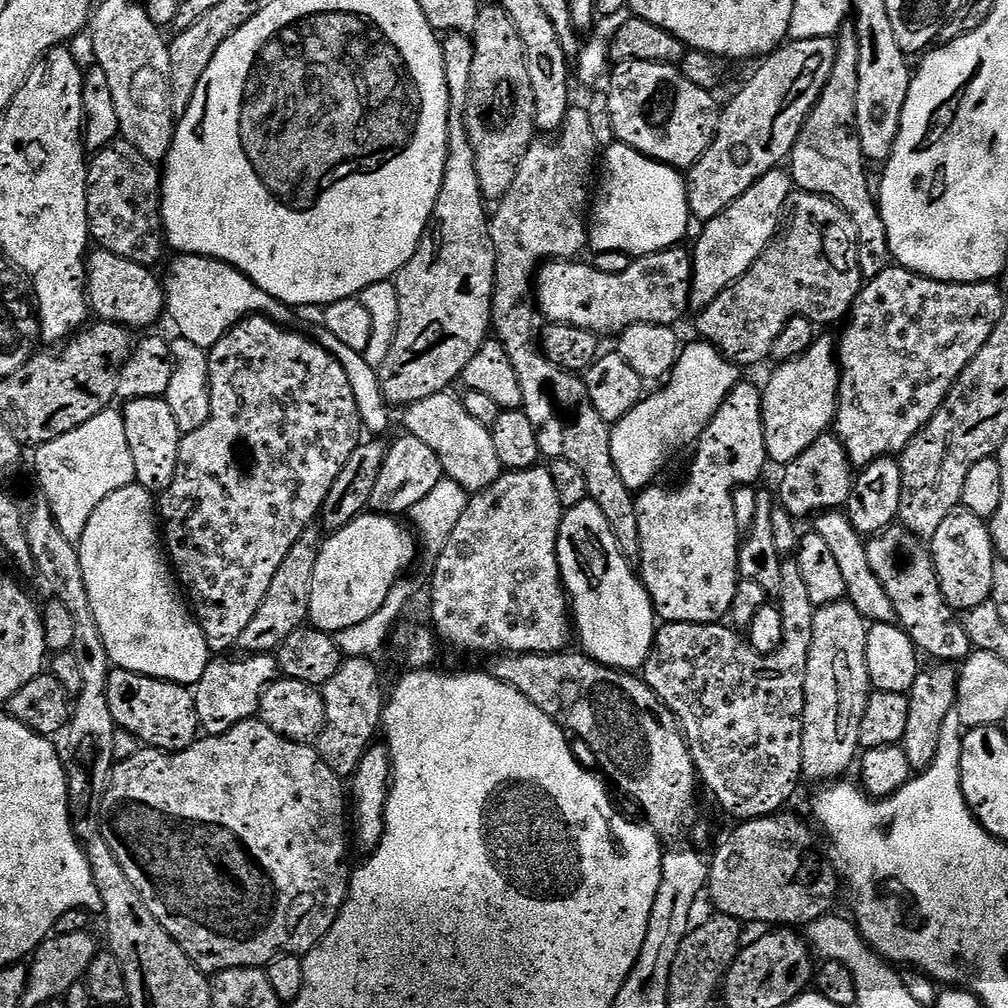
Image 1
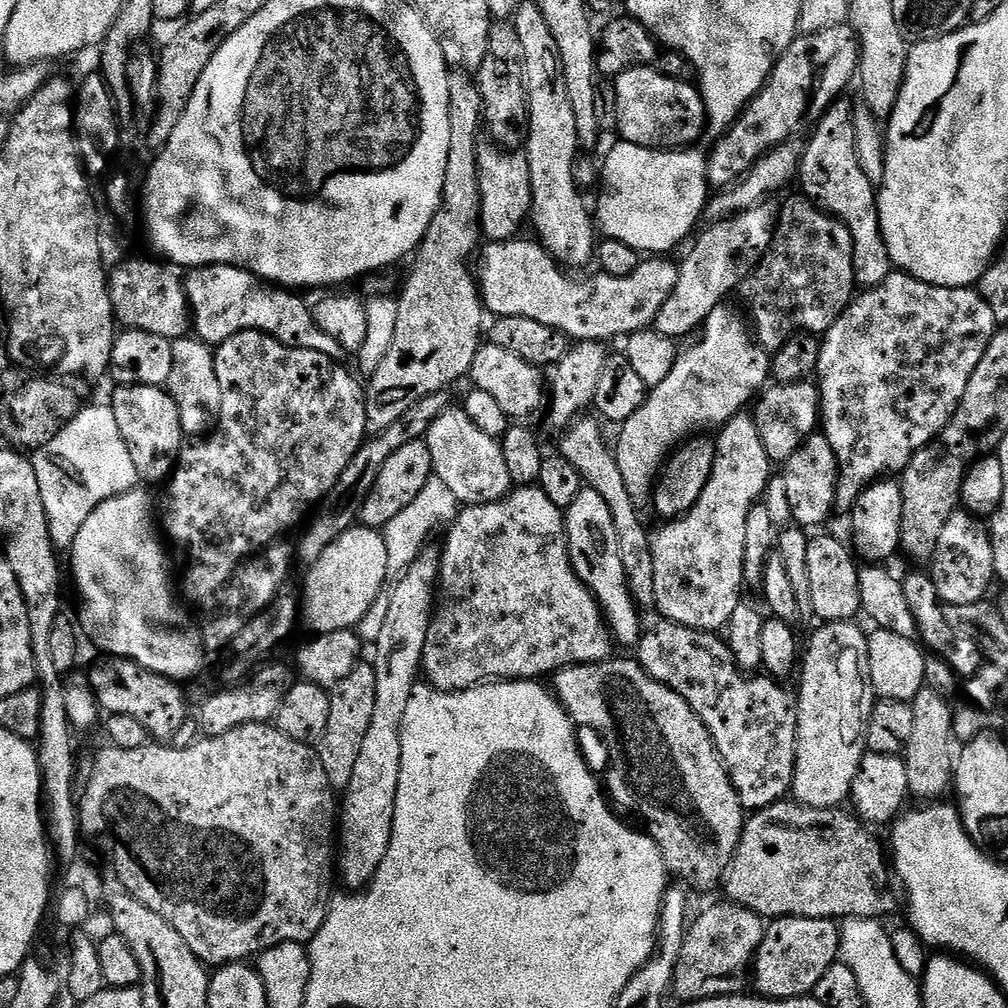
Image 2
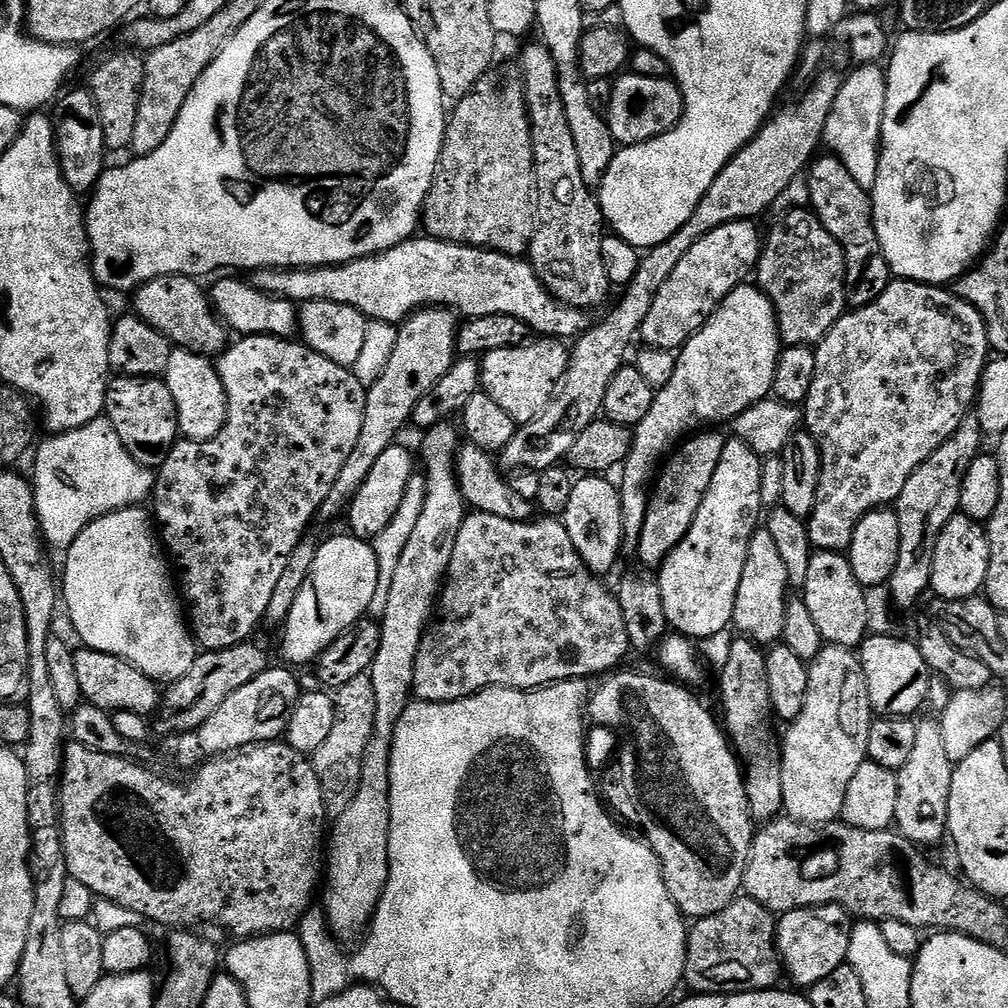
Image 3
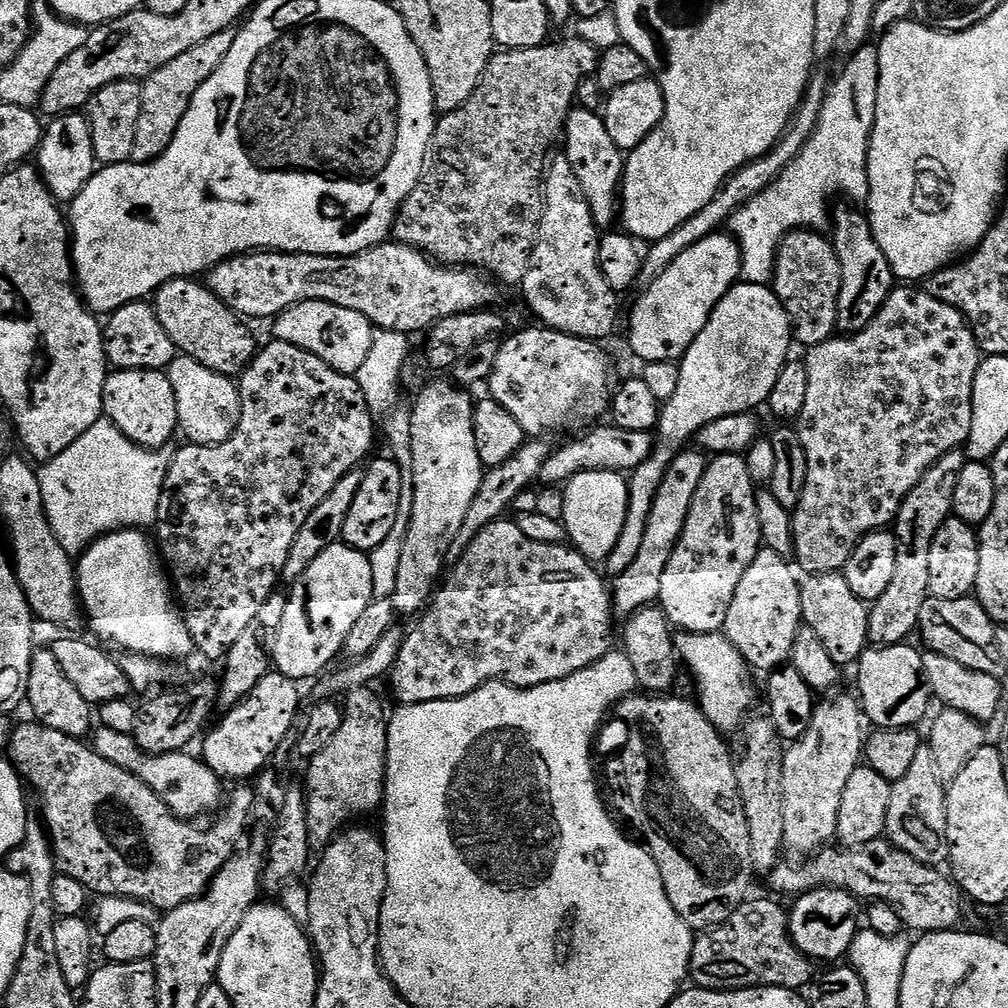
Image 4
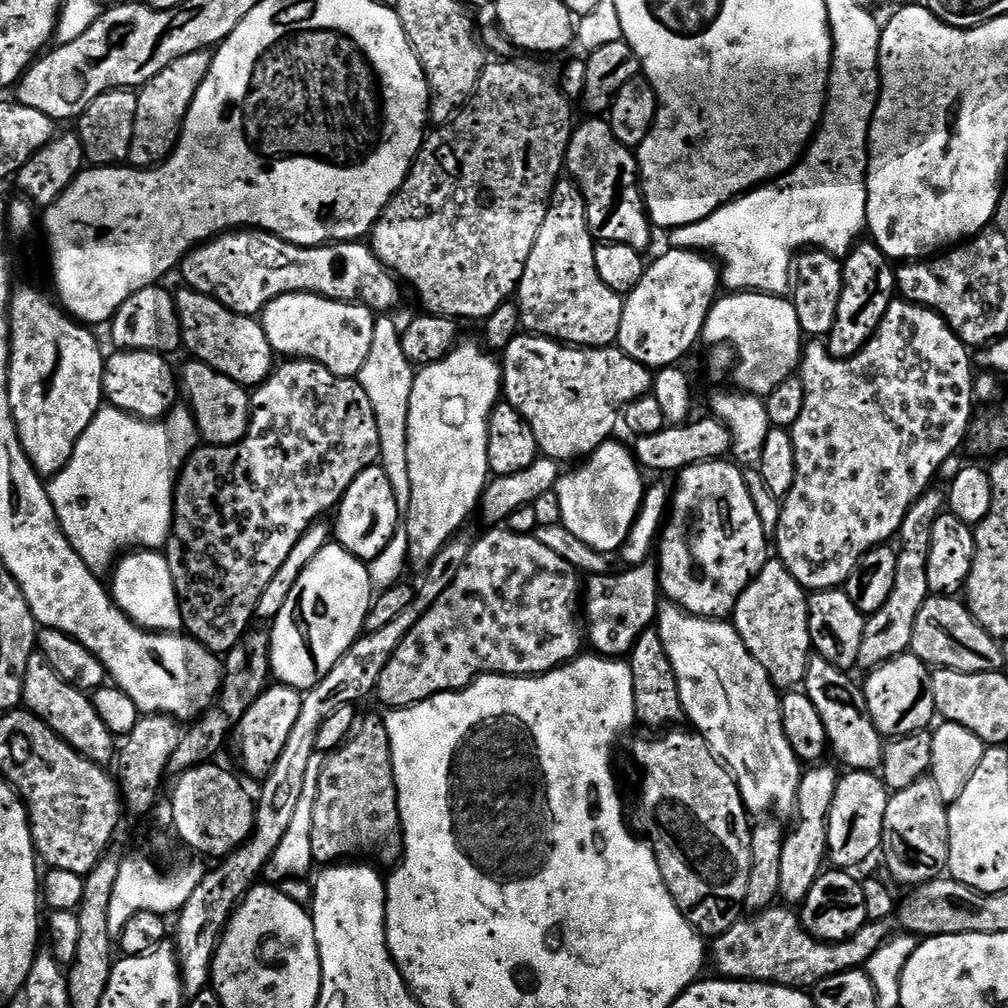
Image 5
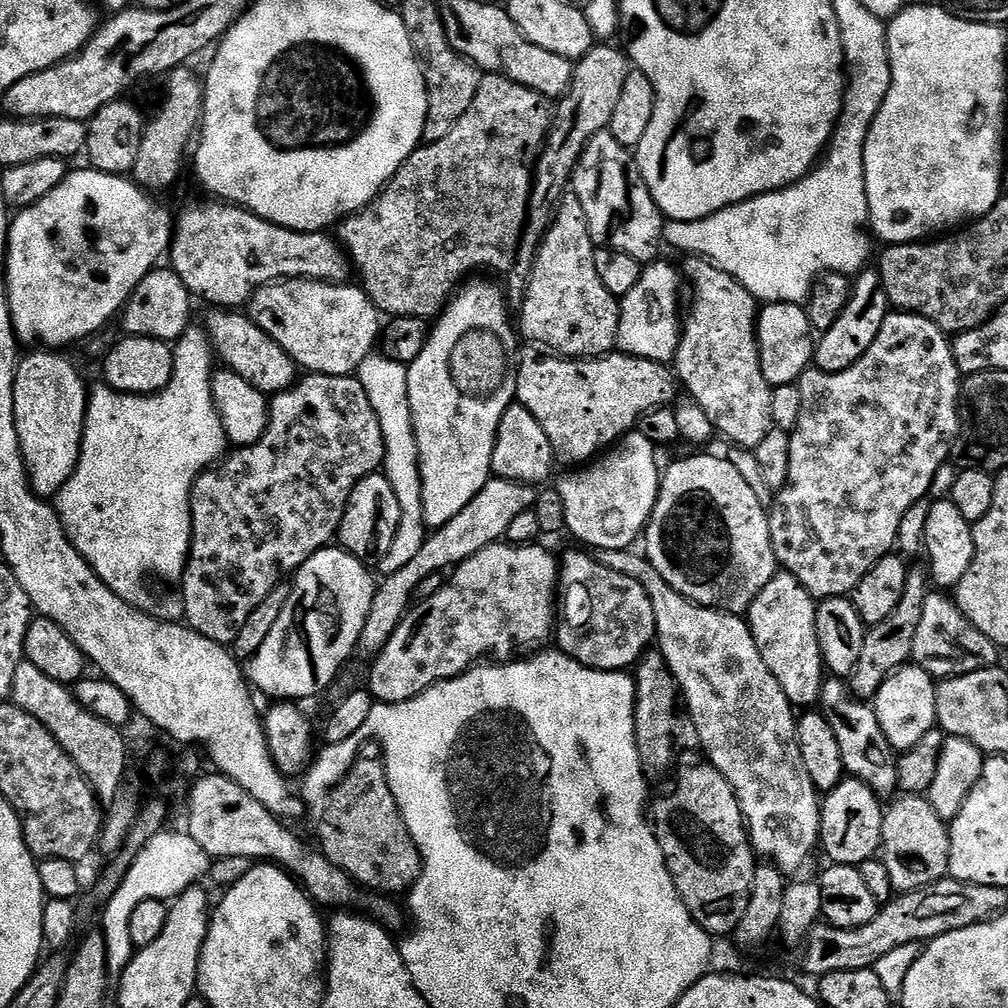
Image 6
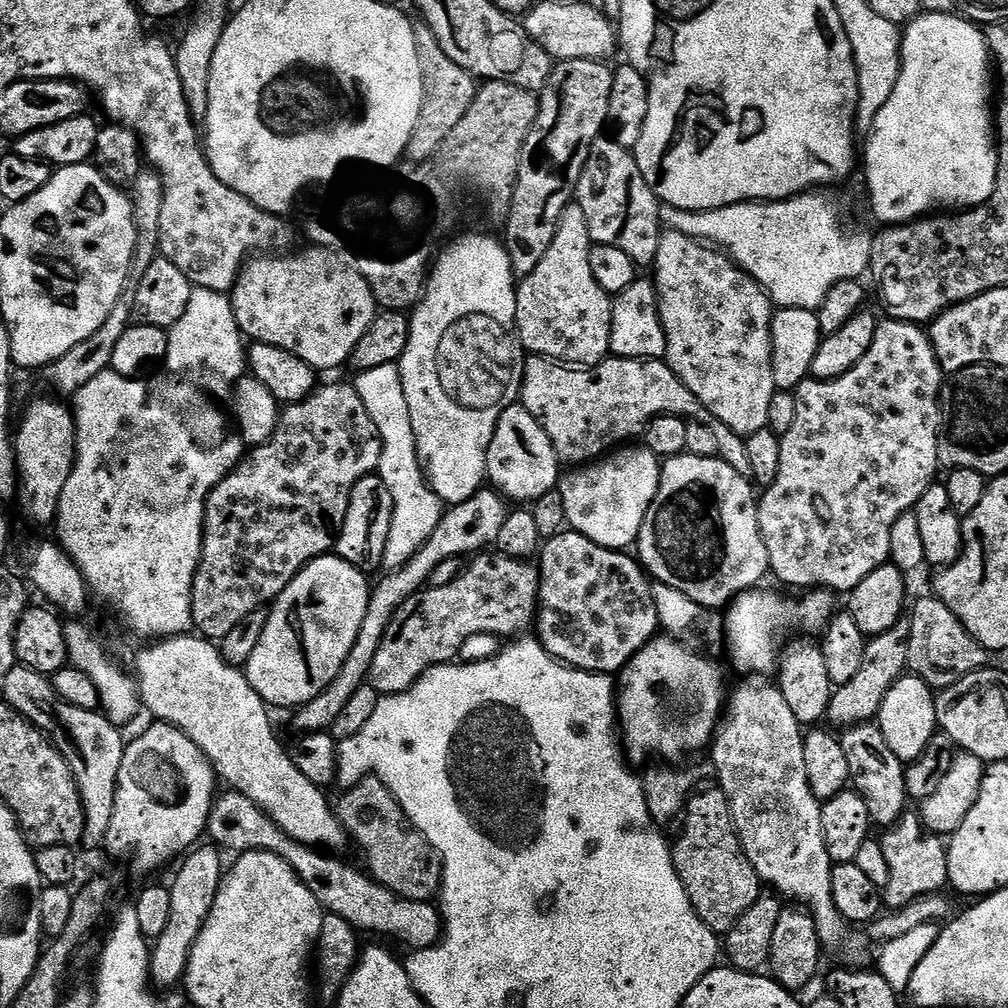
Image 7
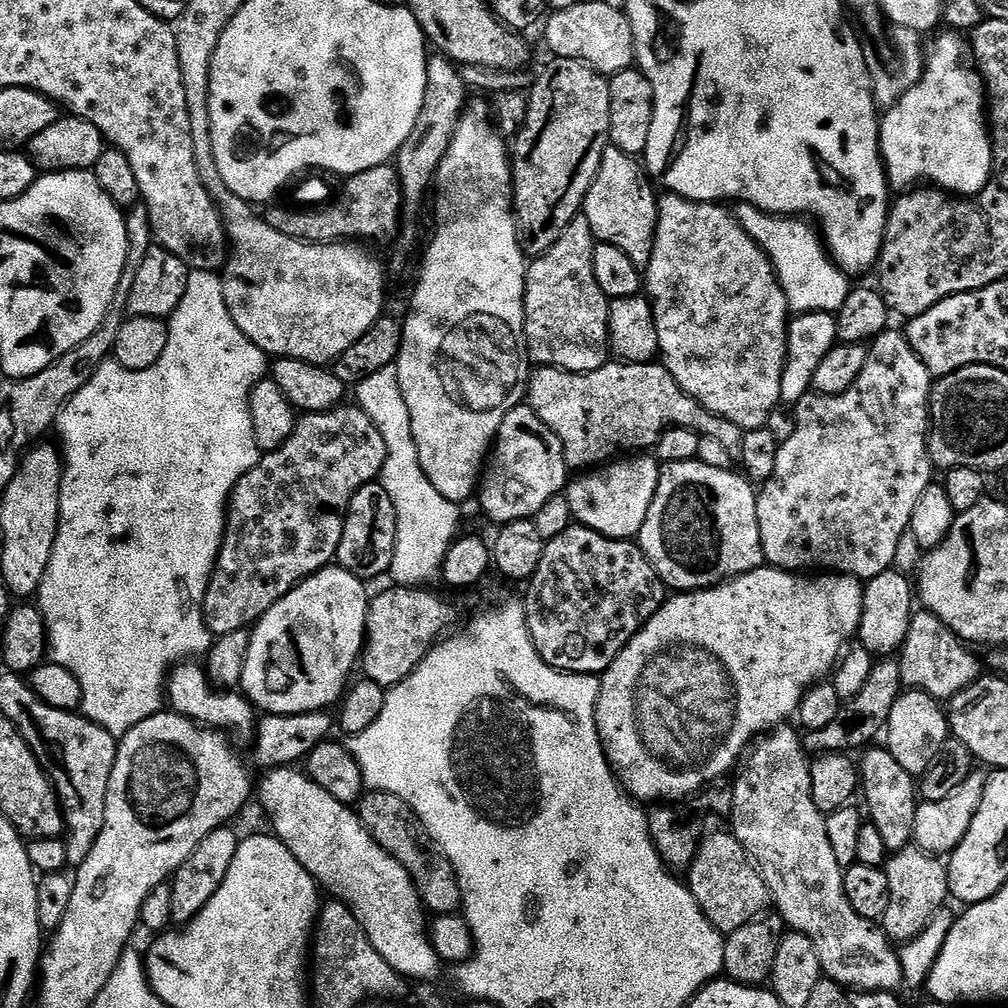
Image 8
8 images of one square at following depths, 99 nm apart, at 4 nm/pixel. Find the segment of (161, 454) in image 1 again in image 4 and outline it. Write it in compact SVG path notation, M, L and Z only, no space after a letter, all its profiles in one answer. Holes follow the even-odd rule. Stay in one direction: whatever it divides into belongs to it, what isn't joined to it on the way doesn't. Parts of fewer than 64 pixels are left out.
M122 368L109 371L106 386L102 394L104 403L104 416L112 421L126 438L133 440L142 448L165 449L172 440L172 435L177 435L180 423L178 422L178 402L174 402L174 386L170 386L167 371L155 368Z

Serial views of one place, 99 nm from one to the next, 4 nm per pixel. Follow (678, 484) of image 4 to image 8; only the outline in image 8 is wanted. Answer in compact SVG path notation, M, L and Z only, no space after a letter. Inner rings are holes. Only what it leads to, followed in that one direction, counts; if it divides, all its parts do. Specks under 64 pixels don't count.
M583 526L567 528L545 543L542 562L526 588L528 593L522 596L524 617L538 654L551 668L577 674L604 673L666 599L666 585L639 543L616 540Z

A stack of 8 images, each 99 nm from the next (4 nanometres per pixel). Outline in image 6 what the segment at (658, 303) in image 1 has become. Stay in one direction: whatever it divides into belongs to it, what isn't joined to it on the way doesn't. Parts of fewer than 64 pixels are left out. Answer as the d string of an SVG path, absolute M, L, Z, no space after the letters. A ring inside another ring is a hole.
M205 199L205 204L192 204L185 210L181 216L177 215L174 220L174 231L172 233L172 243L170 245L170 267L173 272L178 274L178 278L182 278L184 285L188 287L189 292L197 301L205 300L206 303L212 304L208 306L215 306L220 310L236 310L241 306L239 304L247 305L252 299L252 295L259 290L265 288L268 284L275 284L282 280L299 280L301 278L306 280L321 280L327 284L346 284L353 279L354 269L351 260L348 258L348 253L344 251L343 247L335 239L332 240L328 234L324 232L295 232L289 228L283 228L277 224L272 224L268 220L262 219L260 216L255 216L254 213L248 211L246 208L239 207L235 204L227 202L217 202L215 199Z

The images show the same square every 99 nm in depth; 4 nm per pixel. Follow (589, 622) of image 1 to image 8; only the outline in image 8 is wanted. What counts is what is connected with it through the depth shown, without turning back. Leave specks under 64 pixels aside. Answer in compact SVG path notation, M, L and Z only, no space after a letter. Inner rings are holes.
M632 454L587 474L577 475L580 477L577 480L575 477L566 488L573 521L603 536L613 536L616 540L639 537L650 502L654 502L661 471L661 465L651 455Z

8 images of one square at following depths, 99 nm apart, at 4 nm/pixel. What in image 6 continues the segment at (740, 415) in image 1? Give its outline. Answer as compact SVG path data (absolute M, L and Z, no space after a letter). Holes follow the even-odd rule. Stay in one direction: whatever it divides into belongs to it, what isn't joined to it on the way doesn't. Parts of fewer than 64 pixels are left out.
M723 455L688 456L663 469L660 493L652 517L648 519L648 527L642 533L642 544L648 547L646 555L654 570L662 574L675 592L704 608L716 608L734 616L747 613L754 598L762 594L766 582L774 579L778 571L765 505L758 502L746 478L742 478Z

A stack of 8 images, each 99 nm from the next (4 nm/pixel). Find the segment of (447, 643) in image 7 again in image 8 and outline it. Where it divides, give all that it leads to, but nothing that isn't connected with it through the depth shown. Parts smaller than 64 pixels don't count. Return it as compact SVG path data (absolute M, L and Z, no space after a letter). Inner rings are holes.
M388 586L385 592L380 592L377 596L375 593L368 601L368 630L362 653L363 675L369 680L378 682L378 686L382 686L385 690L405 680L420 665L422 658L426 658L428 651L435 648L449 631L447 628L451 626L452 619L456 616L455 610L442 597L424 591L428 590L420 586L415 588Z

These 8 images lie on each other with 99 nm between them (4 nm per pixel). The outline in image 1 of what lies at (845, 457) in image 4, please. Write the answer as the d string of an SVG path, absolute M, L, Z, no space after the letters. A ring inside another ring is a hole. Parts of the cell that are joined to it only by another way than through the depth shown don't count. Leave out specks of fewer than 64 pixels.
M890 266L878 278L867 281L861 288L858 298L852 304L852 311L843 325L844 333L838 336L838 363L840 365L840 399L836 406L836 419L834 421L834 434L842 442L842 446L848 455L848 461L852 463L853 469L859 470L870 466L874 462L885 458L899 457L906 450L906 446L926 425L938 414L946 394L954 386L954 382L970 366L970 362L986 346L990 334L994 334L994 326L1002 318L1006 310L1004 296L1000 293L999 283L985 282L983 284L947 284L941 280L932 280L928 276L919 276L911 272L909 268Z

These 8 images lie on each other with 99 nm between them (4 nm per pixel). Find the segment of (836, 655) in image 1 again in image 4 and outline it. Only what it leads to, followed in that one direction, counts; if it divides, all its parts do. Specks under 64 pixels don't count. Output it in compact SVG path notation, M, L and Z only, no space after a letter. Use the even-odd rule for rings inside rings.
M828 694L817 703L810 730L784 753L786 790L786 834L784 843L791 848L819 850L837 839L838 810L850 774L861 767L866 743L866 717L855 695Z

